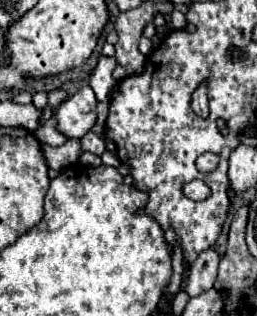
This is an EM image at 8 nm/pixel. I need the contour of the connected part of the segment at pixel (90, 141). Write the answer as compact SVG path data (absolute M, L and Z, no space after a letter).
M88 133L88 135L84 135L80 141L82 141L82 149L84 149L84 151L90 151L90 153L94 153L94 155L102 155L102 153L106 151L104 139L102 139L100 135L96 135L96 133Z

